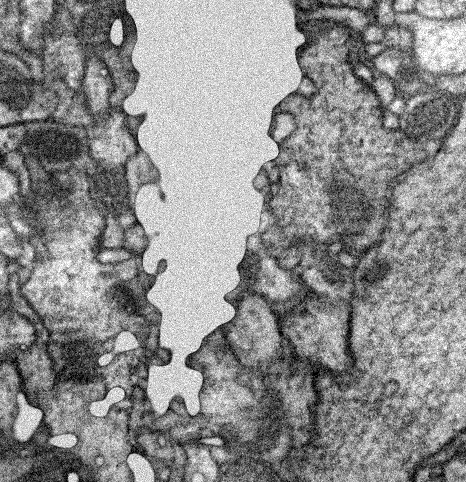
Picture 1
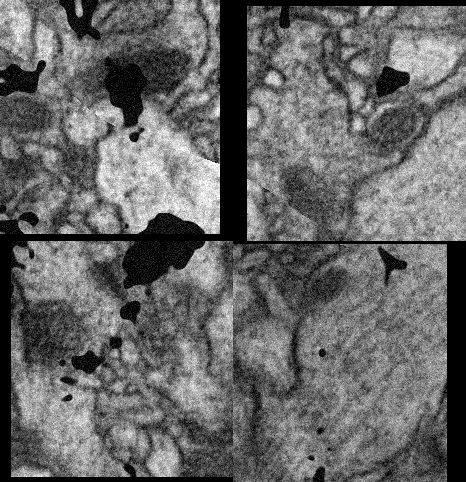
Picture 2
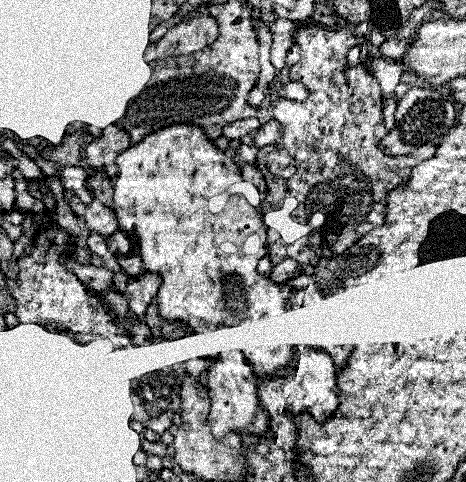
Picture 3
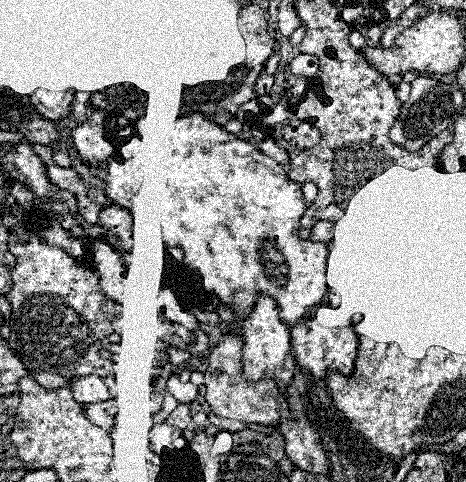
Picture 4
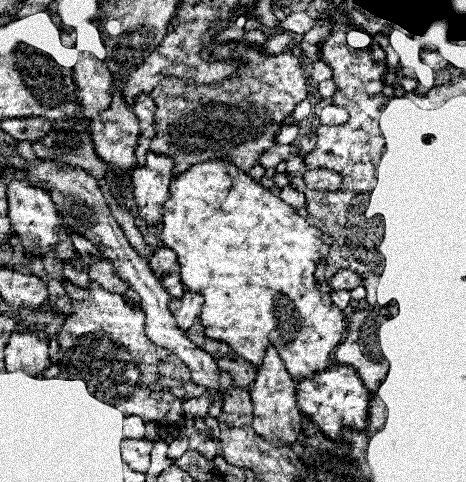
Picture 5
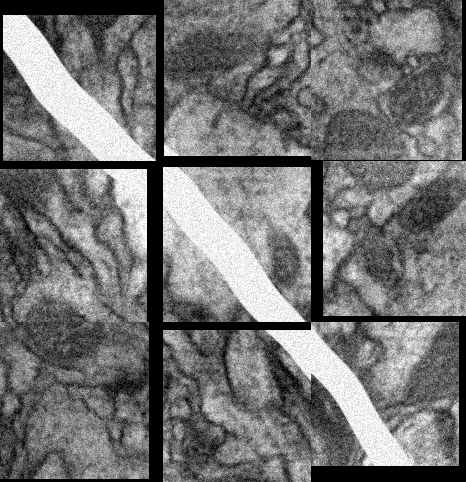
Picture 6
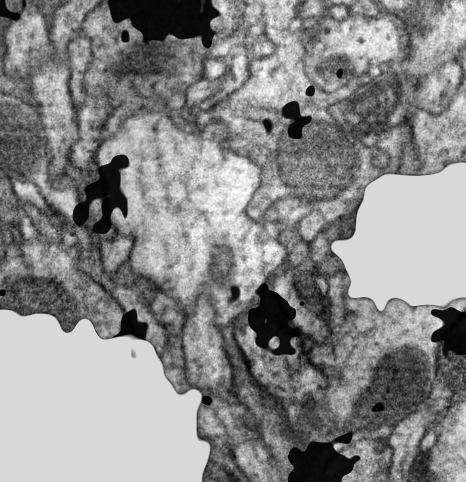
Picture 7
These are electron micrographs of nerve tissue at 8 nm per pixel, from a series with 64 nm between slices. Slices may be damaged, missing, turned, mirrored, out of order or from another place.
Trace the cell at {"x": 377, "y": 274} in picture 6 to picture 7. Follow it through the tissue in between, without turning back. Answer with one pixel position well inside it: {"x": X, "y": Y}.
{"x": 304, "y": 294}

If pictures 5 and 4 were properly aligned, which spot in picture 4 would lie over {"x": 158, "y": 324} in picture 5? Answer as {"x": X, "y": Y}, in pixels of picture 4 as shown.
{"x": 110, "y": 285}

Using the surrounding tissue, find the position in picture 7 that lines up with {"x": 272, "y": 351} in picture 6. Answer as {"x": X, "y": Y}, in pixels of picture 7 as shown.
{"x": 227, "y": 328}

